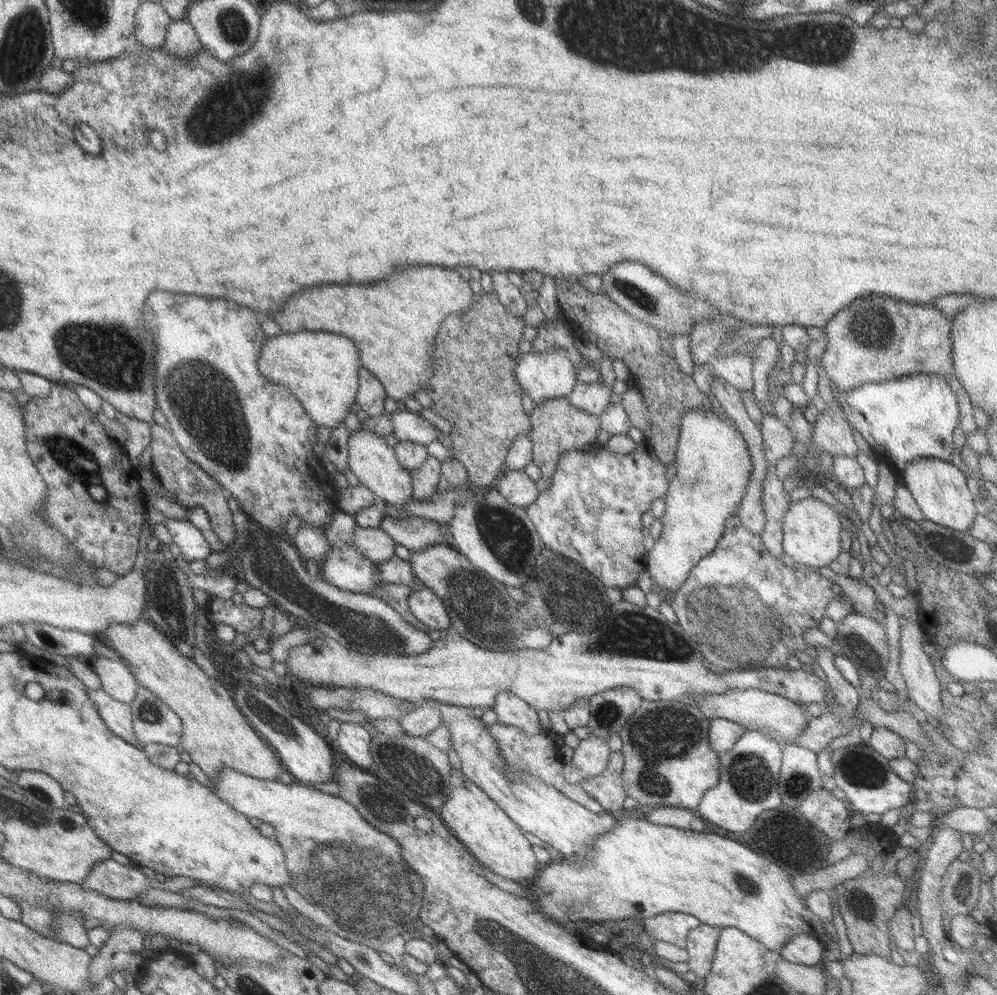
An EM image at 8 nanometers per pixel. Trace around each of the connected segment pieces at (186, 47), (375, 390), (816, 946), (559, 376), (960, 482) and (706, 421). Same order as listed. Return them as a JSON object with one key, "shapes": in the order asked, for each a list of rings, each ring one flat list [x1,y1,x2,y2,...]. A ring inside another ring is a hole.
{"shapes":[[[185,19,170,21,160,48,179,59,191,59,197,51,201,51,199,39]],[[359,367,357,371,357,380,358,387,353,407,365,412,369,418,380,416,384,412,383,402,386,396,383,386,363,367]],[[797,933,778,950,781,959,805,966,821,965,825,951,822,944,805,933]],[[558,349,520,354,516,359,513,376,515,376,522,394,527,394,535,405,552,400,553,397,566,397,571,393,571,389,575,387,575,381,577,381,572,362,567,359,565,351]],[[915,459,908,462,897,477,903,479,904,487,911,494,911,498,926,521,957,532,966,532,971,526,973,518,978,514,972,502,977,491,975,486,967,474,961,473,948,461]],[[687,410,681,416,674,459,675,474,663,496,665,506,660,516,660,535,646,554,645,563,652,586,661,594,661,602,668,600,695,563,715,548,725,520,743,498,751,472,751,459,743,437,715,410]]]}

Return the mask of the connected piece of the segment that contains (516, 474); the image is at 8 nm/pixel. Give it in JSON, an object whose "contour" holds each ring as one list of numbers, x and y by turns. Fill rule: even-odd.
{"contour":[[502,470,492,486,509,504,525,508,537,497,535,482,523,470]]}

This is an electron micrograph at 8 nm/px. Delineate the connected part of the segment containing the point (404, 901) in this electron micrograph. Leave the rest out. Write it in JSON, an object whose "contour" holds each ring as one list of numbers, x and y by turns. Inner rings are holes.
{"contour":[[222,768,222,770,219,770,214,775,212,780,209,780,213,783,213,795,217,796,219,801,229,804,228,806,230,806,230,808,233,808,235,812,239,812,239,814,245,816,247,819,255,818,260,820,263,824,269,824,273,828,274,838,277,843,279,843,284,856,284,865,287,869,287,873,289,873,291,888,293,888,306,902,309,902,309,904,315,907,321,907,323,912,327,913,343,931,347,931,347,933,351,933,351,935,361,935,365,940,376,939,376,942,371,942,370,944,379,945,385,943,385,941,393,935,406,934,406,932,403,932,403,928,409,924,405,924,405,922,418,919,417,913,419,913,420,898,422,898,423,894,423,888,419,883,419,878,415,876,415,872,411,872,411,870,407,868,407,864,402,863,397,842,393,841,389,836,375,831,375,828,372,828,366,821,363,821,363,818,359,816,355,808,352,808,351,804,346,804,338,797,323,794,317,790,313,790,311,787,305,787,298,783,287,785,275,783,271,780,257,780,249,776,244,776,239,772,234,772,234,770,230,770,229,768]]}

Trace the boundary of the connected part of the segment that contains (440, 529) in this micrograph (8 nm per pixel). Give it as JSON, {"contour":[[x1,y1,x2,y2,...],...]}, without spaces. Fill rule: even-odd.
{"contour":[[383,516,378,528,409,552,419,552,433,544,447,545,445,535,450,534,449,528,447,526,445,528,445,524,419,517,395,519]]}

